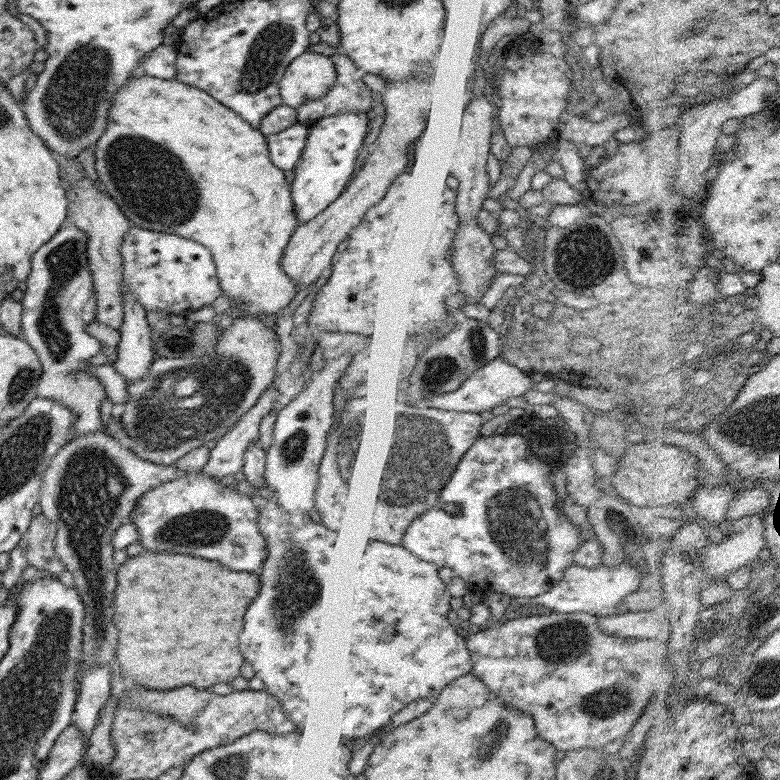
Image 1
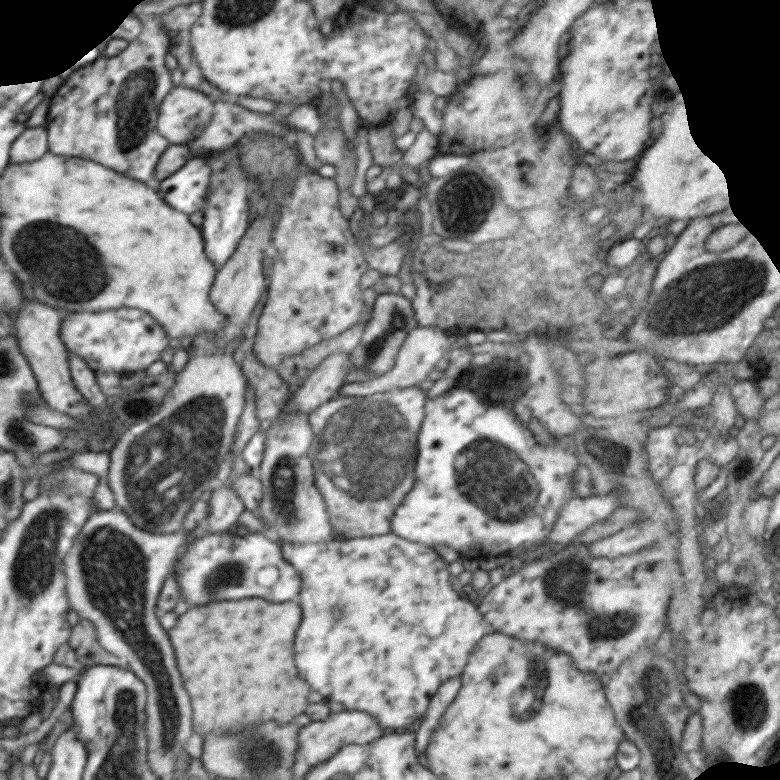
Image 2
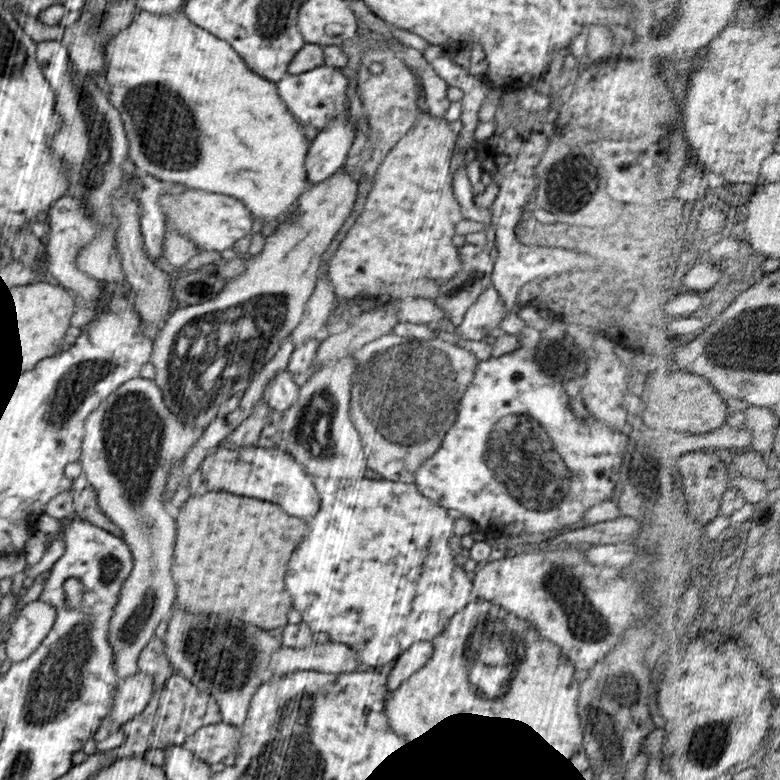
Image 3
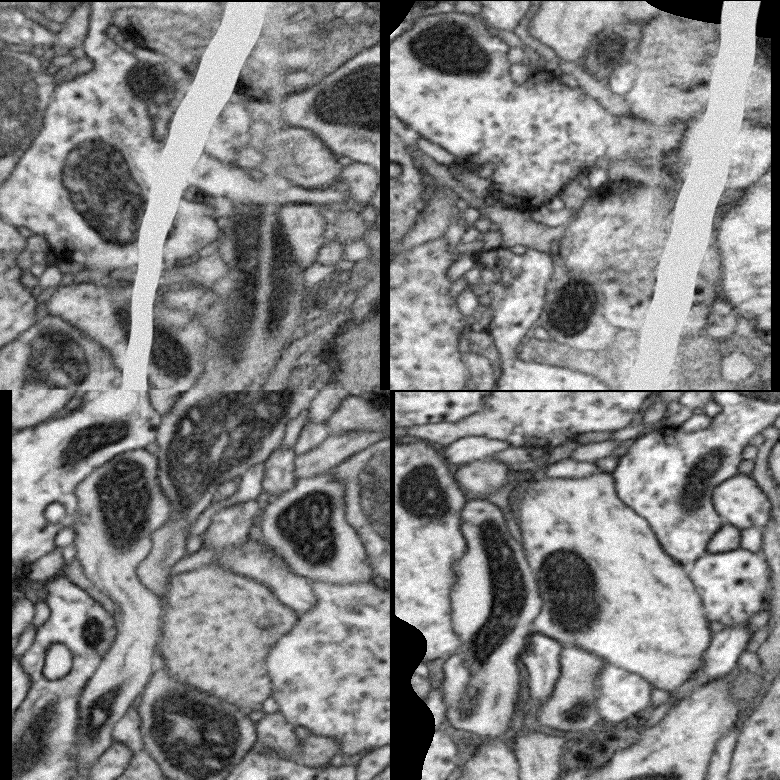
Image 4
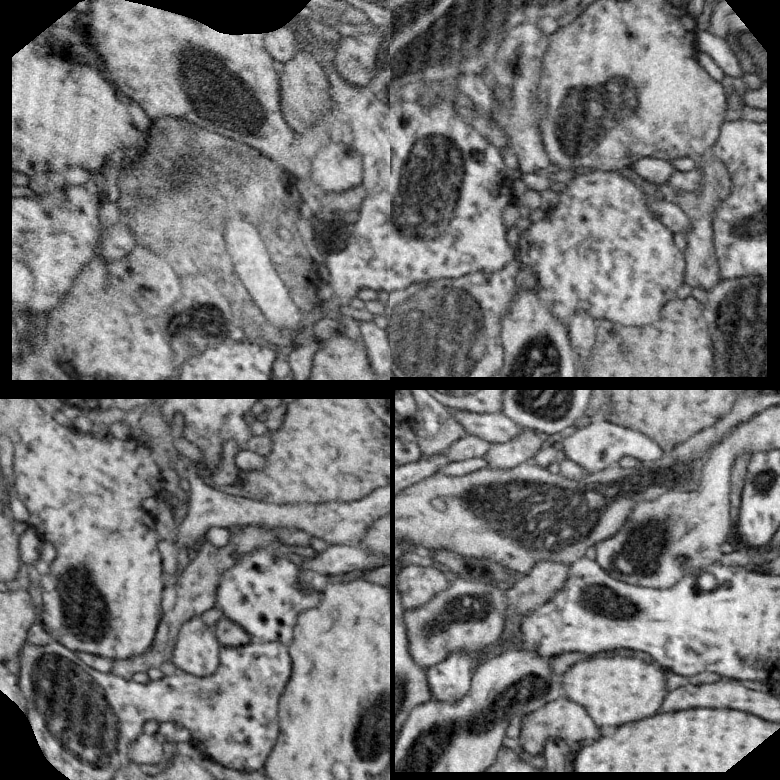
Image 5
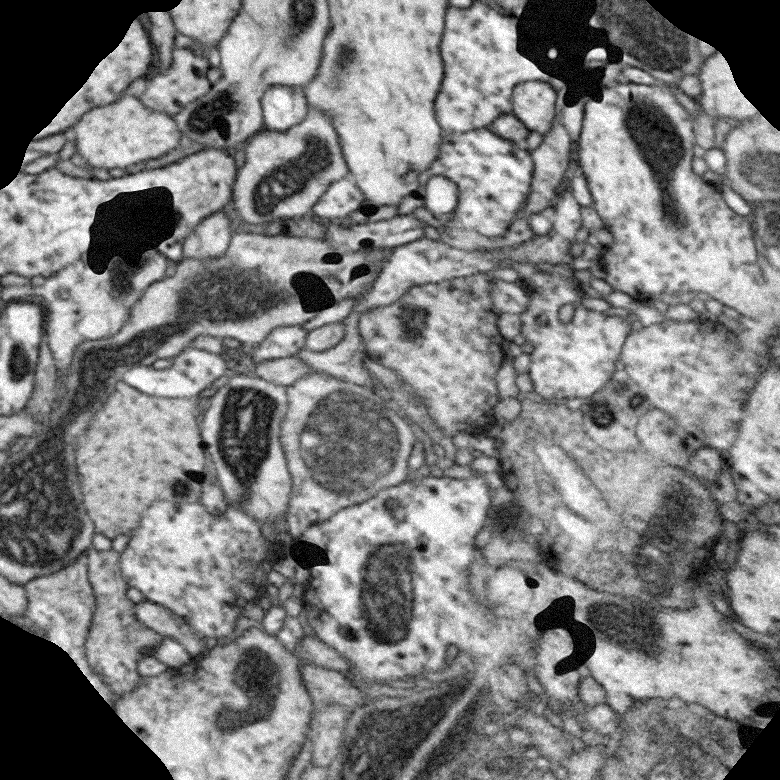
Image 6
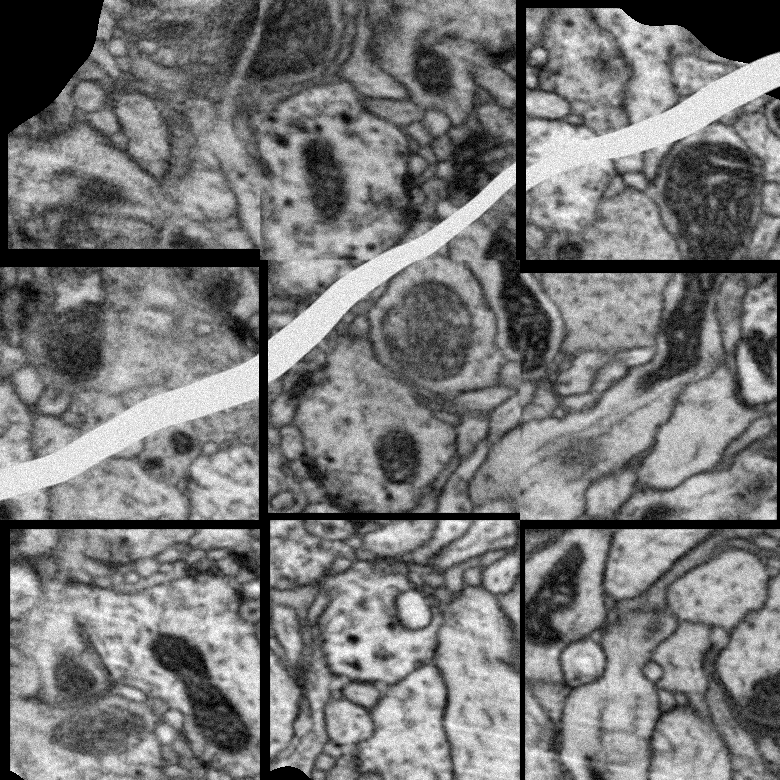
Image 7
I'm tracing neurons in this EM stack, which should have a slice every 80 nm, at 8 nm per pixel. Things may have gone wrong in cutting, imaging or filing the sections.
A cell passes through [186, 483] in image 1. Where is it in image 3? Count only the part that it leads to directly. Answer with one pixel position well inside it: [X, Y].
[280, 479]

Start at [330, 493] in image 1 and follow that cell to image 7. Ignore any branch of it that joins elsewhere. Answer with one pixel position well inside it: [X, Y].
[430, 323]

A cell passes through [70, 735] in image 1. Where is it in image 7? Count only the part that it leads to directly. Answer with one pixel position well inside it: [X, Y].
[776, 198]

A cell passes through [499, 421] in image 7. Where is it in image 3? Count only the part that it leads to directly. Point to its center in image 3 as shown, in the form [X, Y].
[281, 393]

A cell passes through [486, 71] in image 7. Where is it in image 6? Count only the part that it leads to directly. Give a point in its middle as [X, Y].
[157, 618]

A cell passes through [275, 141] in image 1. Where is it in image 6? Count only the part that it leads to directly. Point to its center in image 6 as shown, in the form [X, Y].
[493, 176]

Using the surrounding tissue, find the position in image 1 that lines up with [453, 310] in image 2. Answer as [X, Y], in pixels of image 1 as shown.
[538, 356]

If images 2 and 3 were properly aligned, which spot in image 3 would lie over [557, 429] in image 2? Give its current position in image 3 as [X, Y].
[597, 424]

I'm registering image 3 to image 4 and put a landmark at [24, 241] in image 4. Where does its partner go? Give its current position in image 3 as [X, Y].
[449, 524]

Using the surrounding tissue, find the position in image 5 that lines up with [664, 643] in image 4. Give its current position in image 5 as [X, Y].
[355, 613]

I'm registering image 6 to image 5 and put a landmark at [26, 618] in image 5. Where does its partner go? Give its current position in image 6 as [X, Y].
[708, 101]

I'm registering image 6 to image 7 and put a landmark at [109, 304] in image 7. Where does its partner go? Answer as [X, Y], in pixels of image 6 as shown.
[630, 537]

